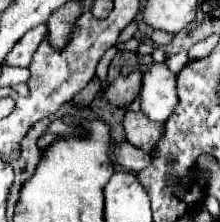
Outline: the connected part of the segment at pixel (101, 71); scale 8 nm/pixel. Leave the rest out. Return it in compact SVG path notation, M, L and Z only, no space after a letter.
M116 46L110 48L100 59L97 68L96 68L96 75L100 79L102 84L105 84L108 74L108 67L118 52Z

